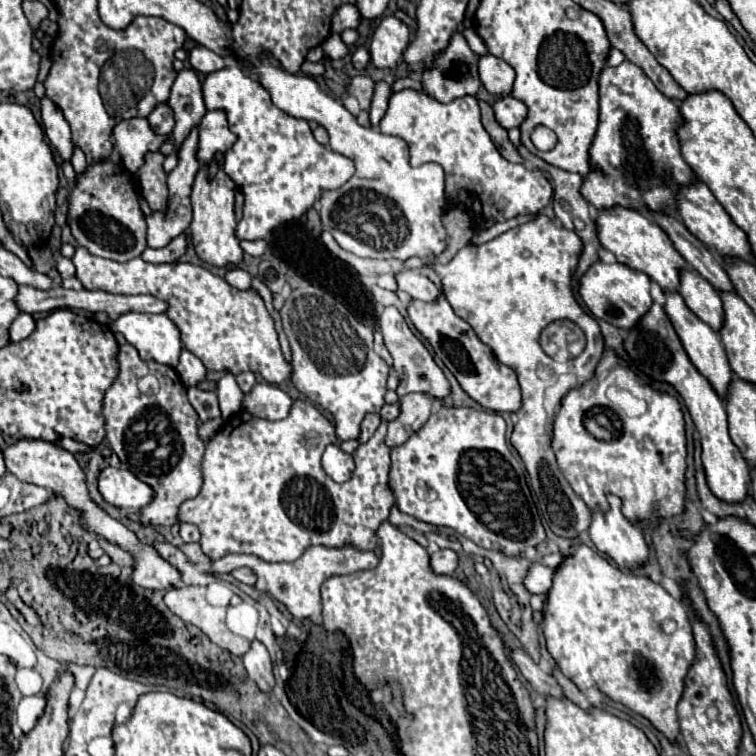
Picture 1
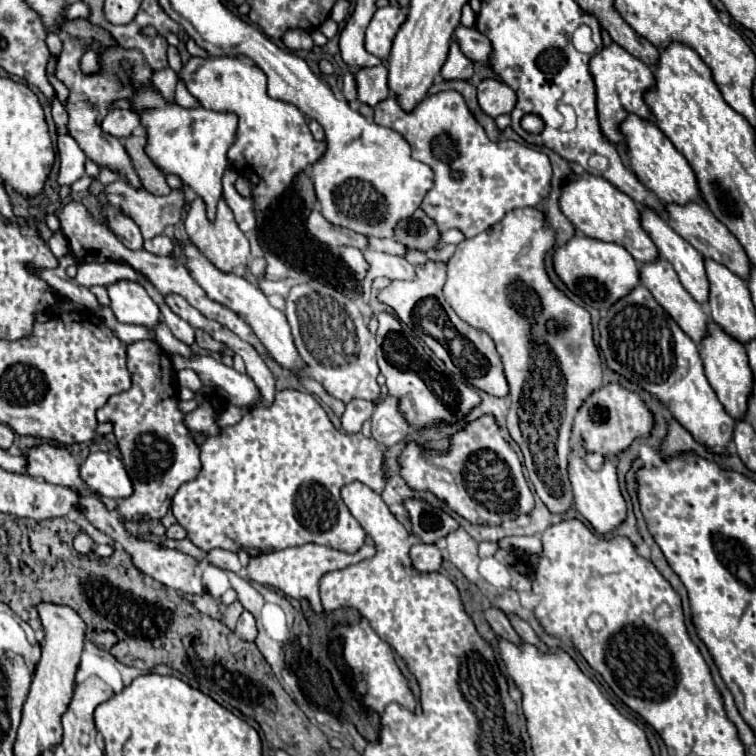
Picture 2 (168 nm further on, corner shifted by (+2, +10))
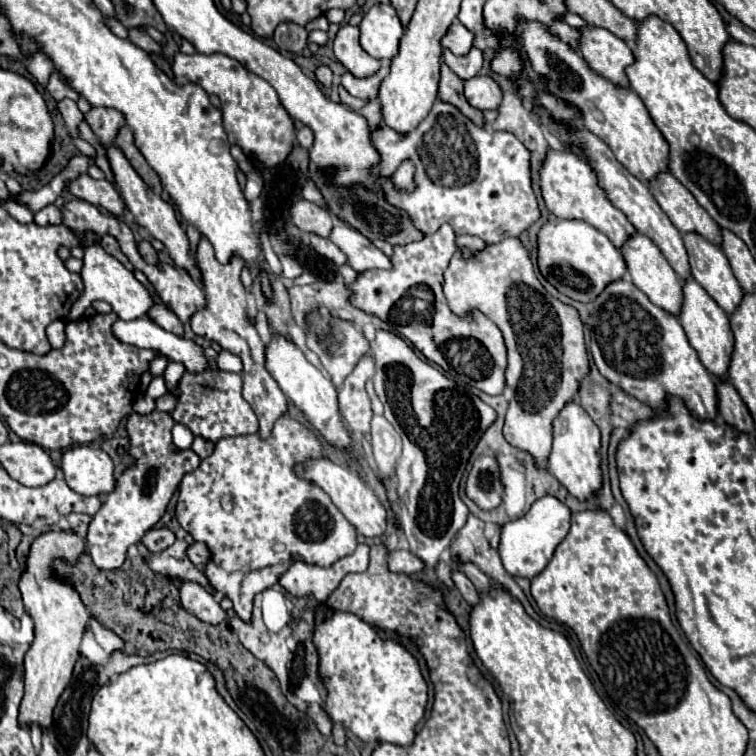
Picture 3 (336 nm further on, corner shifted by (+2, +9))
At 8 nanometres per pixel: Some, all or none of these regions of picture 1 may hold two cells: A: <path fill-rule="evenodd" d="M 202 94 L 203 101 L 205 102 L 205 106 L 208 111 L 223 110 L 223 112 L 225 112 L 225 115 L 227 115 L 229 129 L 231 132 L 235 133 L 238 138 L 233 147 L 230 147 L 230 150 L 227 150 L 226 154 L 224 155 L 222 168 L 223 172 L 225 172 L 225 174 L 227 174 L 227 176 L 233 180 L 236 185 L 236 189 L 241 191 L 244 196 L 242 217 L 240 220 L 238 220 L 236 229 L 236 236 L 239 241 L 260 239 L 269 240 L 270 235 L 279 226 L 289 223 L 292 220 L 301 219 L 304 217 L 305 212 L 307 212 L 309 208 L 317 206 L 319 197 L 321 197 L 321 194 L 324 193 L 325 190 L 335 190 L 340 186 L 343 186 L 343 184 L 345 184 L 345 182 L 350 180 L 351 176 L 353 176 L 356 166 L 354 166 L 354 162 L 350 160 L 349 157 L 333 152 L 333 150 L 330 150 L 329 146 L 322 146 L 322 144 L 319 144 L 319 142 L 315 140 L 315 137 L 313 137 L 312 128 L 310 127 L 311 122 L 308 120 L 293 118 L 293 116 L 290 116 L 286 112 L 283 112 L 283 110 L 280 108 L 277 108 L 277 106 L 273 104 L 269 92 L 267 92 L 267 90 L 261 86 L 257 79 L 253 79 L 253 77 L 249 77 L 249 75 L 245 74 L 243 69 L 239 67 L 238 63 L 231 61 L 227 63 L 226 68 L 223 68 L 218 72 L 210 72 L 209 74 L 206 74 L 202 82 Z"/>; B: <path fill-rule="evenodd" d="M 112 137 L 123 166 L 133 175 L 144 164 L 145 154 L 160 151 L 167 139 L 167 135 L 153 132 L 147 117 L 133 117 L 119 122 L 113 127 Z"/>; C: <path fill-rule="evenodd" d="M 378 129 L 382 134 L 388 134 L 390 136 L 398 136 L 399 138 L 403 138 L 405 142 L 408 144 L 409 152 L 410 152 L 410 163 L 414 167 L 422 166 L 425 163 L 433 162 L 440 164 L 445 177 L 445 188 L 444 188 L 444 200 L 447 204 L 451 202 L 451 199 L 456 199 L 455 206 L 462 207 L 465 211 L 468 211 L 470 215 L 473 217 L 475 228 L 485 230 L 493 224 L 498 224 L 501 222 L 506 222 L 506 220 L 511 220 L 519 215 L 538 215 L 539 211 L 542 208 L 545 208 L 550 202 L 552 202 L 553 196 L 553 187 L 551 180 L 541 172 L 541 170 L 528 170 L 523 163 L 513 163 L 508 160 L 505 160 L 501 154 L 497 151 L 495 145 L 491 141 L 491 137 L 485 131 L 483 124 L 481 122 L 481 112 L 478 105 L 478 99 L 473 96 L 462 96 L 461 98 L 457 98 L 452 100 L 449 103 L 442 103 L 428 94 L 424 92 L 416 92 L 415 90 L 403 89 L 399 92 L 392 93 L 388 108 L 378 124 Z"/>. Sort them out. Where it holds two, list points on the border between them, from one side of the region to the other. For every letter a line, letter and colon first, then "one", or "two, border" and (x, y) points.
A: one
B: one
C: one

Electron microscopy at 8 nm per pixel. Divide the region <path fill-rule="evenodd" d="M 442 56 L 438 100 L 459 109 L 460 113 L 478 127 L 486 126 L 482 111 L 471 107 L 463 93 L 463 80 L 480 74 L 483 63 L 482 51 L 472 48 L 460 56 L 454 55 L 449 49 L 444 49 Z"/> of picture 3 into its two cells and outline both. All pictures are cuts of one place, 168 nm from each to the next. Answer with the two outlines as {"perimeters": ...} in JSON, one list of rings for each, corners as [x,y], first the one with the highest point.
{"perimeters":[[[[472,48],[469,52],[461,56],[454,55],[449,49],[444,49],[442,56],[447,66],[462,80],[471,79],[471,77],[480,74],[483,55],[482,51],[477,48]]],[[[444,59],[440,65],[440,80],[438,85],[438,100],[459,109],[460,113],[463,113],[468,120],[471,120],[472,123],[478,125],[478,127],[486,126],[485,120],[483,120],[482,111],[475,109],[475,107],[471,107],[471,105],[468,104],[467,99],[465,99],[463,93],[463,80],[447,66]]]]}

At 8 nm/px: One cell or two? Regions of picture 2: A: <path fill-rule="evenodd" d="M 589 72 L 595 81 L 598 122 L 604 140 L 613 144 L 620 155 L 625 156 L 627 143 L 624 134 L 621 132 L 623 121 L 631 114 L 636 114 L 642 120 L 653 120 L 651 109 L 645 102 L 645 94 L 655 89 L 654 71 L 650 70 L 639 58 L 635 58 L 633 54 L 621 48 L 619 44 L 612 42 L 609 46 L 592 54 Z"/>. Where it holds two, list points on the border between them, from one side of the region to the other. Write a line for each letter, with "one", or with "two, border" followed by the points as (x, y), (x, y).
A: one

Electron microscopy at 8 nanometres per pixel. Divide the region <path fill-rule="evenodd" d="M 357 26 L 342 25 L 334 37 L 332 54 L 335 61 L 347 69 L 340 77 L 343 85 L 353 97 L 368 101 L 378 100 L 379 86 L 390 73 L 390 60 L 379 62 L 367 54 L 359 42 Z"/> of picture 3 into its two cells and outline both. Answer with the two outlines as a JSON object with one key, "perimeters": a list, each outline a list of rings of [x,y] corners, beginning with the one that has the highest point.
{"perimeters":[[[[342,25],[334,37],[332,54],[335,61],[341,62],[348,73],[362,80],[375,75],[381,68],[381,62],[363,50],[359,39],[360,31],[357,26]]],[[[390,60],[381,61],[381,68],[375,75],[360,80],[345,72],[340,77],[340,85],[343,85],[349,94],[353,97],[365,99],[368,101],[378,100],[379,86],[385,77],[390,73]]]]}

